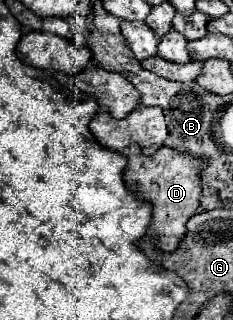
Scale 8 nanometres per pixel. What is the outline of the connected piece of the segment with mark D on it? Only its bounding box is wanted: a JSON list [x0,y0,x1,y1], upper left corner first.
[124,144,204,252]

